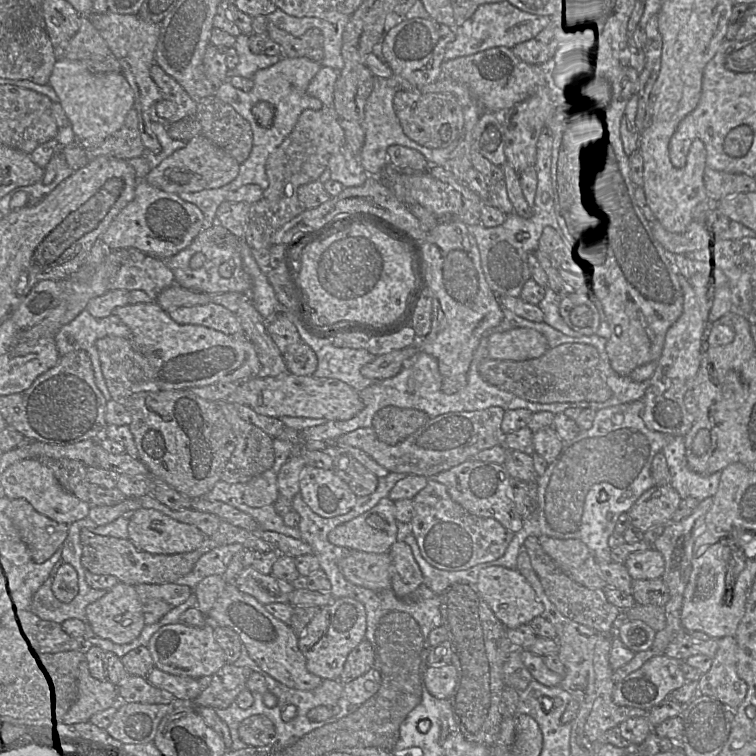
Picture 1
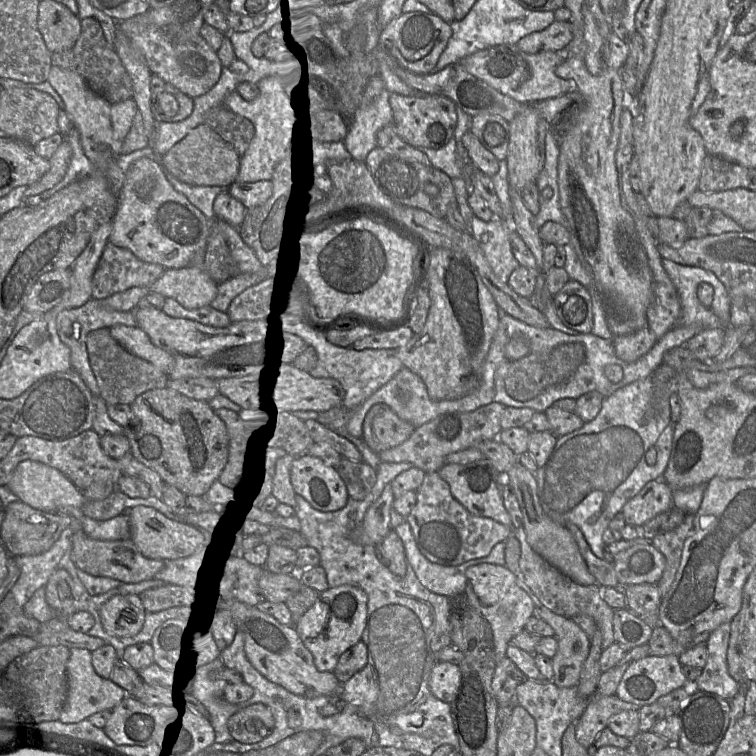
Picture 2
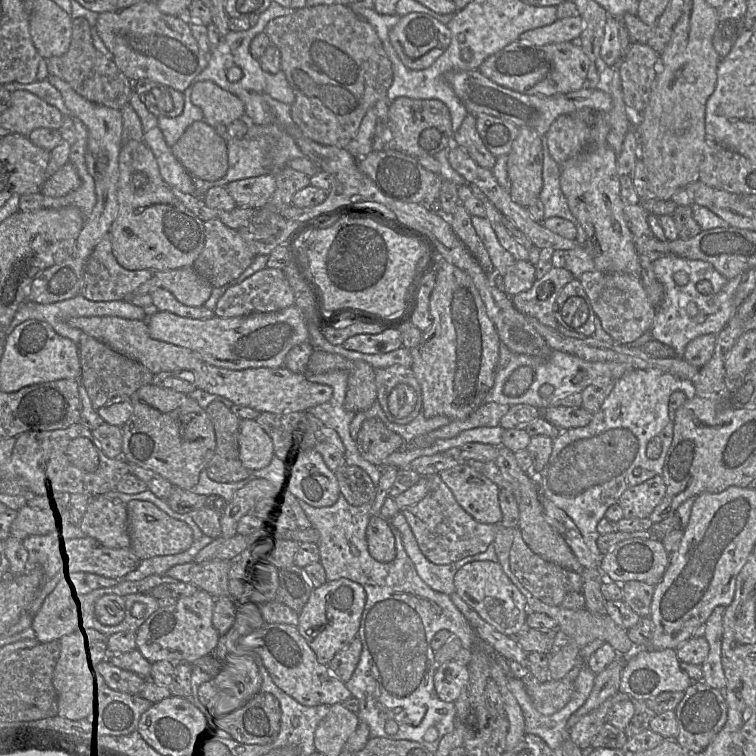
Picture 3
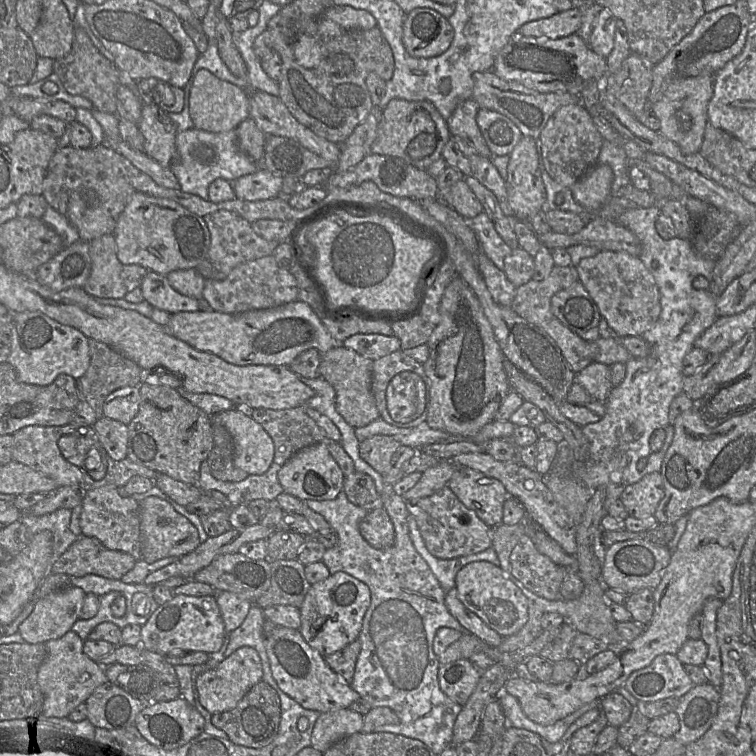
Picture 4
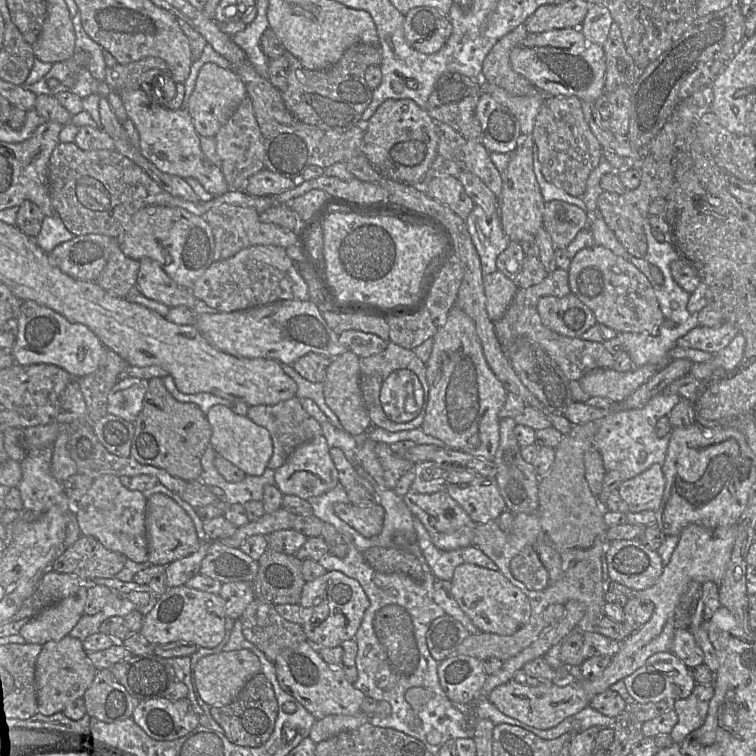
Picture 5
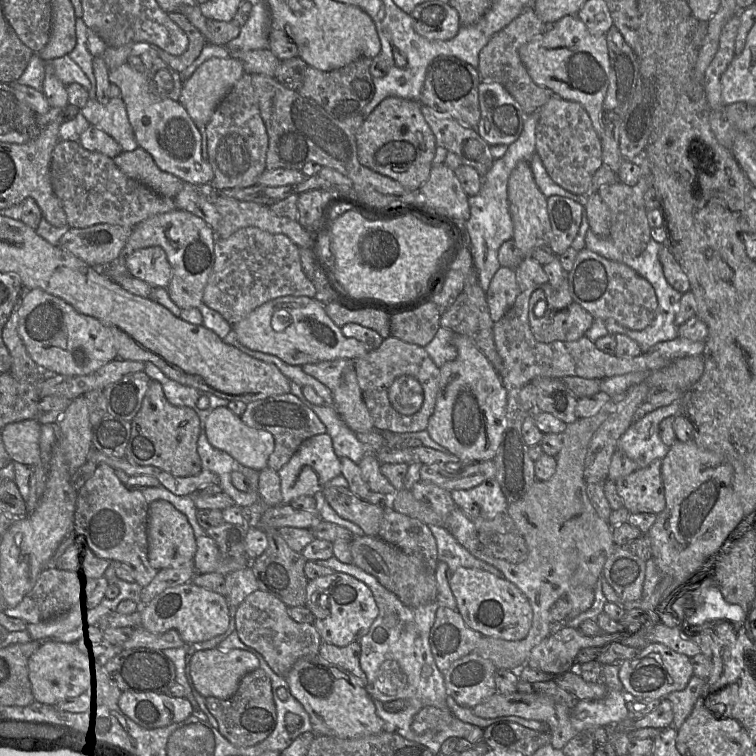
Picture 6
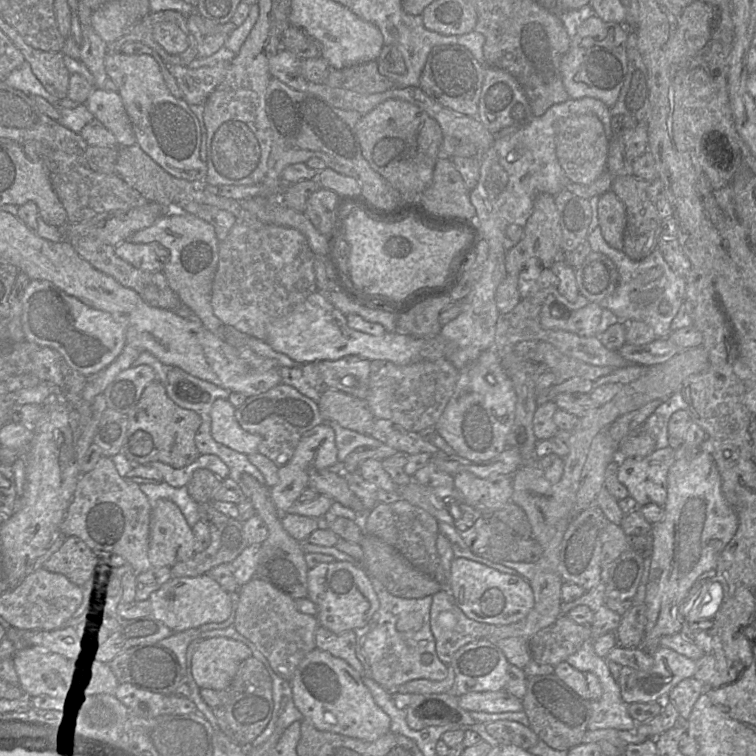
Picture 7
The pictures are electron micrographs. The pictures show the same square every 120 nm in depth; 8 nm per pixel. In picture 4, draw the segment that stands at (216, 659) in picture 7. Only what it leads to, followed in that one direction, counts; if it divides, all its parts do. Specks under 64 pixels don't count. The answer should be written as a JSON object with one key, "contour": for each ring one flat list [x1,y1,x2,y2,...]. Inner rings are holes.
{"contour":[[242,646,226,657,215,668,201,674,196,679,200,704,211,714,233,709,248,690,262,680,261,659,255,649]]}

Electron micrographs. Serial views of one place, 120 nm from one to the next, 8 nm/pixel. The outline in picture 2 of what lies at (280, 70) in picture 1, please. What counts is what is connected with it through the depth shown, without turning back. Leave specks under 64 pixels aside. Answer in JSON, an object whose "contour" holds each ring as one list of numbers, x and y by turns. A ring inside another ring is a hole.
{"contour":[[268,76,258,82,259,94,251,101,245,100,237,90,230,93,224,104,233,112,248,118,254,126,254,135,244,155,240,158,237,182,271,180,275,166,283,156,295,129,308,116,309,103,290,100,282,89,281,79],[165,171,165,176,178,192,182,193,187,199,209,219,216,219,213,203,218,194,227,190,220,186,193,186,181,182,171,173]]}

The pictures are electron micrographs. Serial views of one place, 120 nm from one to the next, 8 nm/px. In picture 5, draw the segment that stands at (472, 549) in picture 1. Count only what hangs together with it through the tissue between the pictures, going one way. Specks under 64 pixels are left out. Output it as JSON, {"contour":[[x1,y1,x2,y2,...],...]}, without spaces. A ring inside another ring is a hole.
{"contour":[[409,490,403,499,412,514,427,530,435,547,443,551,452,551,472,546,474,530,477,524,447,491,421,494]]}

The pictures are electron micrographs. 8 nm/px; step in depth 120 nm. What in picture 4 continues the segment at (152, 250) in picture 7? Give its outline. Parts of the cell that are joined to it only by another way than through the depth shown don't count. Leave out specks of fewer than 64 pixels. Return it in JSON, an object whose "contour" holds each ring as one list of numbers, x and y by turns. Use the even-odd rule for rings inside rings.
{"contour":[[148,271,140,288,144,300,154,308,170,314,199,311,199,300,180,294,170,285,166,276,157,272]]}

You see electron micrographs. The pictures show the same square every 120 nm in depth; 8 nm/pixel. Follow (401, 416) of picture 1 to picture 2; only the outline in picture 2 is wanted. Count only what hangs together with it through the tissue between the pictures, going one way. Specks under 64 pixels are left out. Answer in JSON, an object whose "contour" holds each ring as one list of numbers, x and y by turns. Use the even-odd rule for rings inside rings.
{"contour":[[385,404,374,405,363,422,362,439,376,454,404,443,415,427]]}

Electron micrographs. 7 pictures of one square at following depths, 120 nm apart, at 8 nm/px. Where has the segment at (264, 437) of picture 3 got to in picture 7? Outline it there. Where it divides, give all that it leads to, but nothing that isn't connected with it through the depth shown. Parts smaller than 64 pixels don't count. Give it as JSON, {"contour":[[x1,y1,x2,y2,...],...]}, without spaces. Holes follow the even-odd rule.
{"contour":[[216,399,211,406,211,435,213,439,245,455,258,453,262,436,246,432,235,418,235,407,227,399]]}

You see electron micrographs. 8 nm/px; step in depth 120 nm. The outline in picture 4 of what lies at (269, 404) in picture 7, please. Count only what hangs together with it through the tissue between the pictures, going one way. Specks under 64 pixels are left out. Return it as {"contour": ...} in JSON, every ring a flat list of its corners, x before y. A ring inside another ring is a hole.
{"contour":[[303,406,284,409,254,409,251,417,271,437,273,463,284,465,303,448,326,440,325,432,304,411]]}

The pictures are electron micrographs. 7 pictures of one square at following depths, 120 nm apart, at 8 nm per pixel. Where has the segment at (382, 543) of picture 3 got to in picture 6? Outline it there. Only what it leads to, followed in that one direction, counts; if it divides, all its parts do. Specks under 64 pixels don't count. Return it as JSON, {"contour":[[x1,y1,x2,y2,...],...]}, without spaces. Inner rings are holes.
{"contour":[[325,486,322,489,330,507,343,519,348,520,362,529,366,536,377,536,386,506,370,504,350,492,347,487]]}

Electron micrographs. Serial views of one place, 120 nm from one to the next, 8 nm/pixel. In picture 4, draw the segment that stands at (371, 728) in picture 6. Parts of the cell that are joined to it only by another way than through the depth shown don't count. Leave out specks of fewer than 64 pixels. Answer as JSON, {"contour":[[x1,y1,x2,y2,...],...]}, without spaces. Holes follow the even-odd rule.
{"contour":[[278,626,264,639,272,676,279,688,303,708,320,713,348,708,360,695,345,683,309,646,299,630]]}

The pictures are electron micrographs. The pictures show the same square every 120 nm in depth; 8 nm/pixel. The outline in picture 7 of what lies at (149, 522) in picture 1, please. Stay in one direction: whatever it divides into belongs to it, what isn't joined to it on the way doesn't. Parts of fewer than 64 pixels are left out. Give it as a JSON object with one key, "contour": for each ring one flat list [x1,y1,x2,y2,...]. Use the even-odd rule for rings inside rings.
{"contour":[[168,499,151,506,149,560,152,568,173,567,195,554,195,537,179,507]]}

